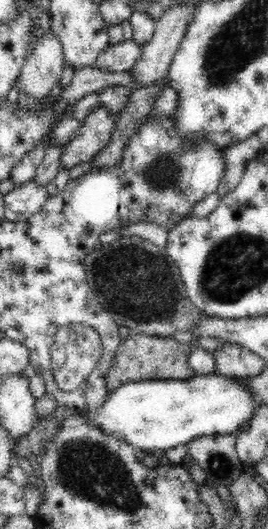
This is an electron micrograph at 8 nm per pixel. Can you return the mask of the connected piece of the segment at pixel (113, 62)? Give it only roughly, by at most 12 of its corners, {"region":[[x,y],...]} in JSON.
{"region":[[127,39],[101,52],[93,66],[123,73],[143,48]]}

